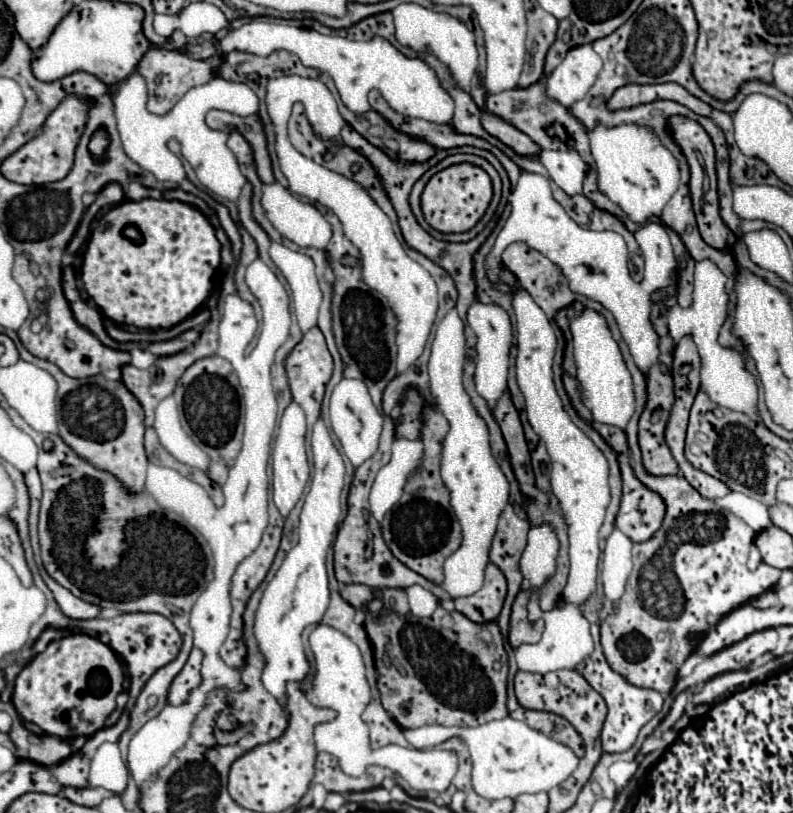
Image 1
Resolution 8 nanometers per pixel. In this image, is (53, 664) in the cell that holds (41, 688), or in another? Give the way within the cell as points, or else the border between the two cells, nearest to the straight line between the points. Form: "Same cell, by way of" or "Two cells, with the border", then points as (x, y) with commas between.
Same cell, by way of (44, 677)

